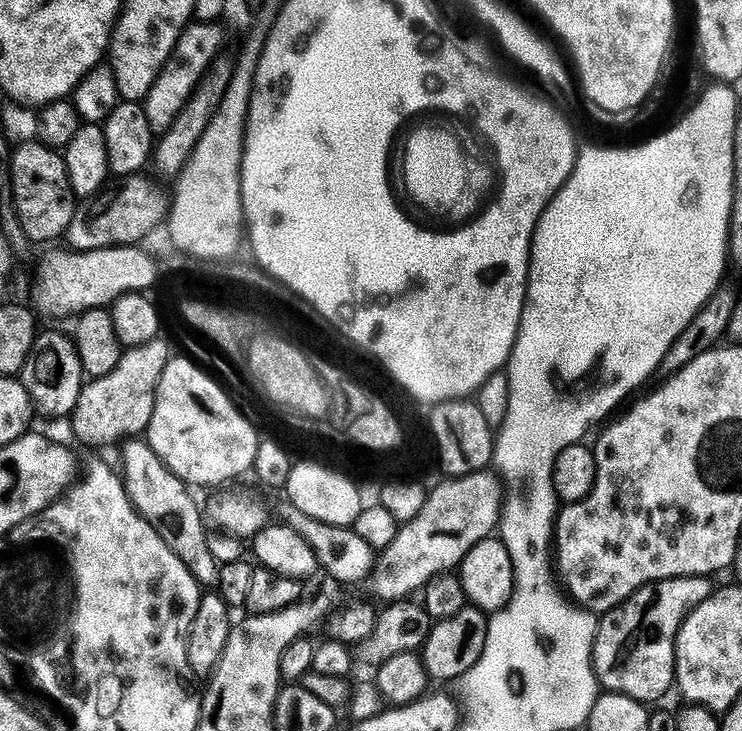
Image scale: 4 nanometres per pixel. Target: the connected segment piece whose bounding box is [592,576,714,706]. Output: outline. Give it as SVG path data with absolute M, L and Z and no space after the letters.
M687 576L686 578L678 578L677 580L664 580L658 585L649 586L635 592L626 603L620 605L619 608L615 608L614 611L603 613L600 620L600 629L596 631L596 641L594 642L594 650L592 651L592 667L596 670L596 679L600 681L601 689L607 690L609 693L617 696L629 696L631 700L637 700L638 703L645 706L652 706L655 700L660 700L668 691L673 691L676 683L676 639L680 633L680 627L683 626L689 612L693 612L695 608L702 606L702 602L706 602L712 596L714 591L712 583L713 581L707 576Z

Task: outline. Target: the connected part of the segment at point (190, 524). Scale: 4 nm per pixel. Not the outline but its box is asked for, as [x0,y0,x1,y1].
[122,438,221,590]

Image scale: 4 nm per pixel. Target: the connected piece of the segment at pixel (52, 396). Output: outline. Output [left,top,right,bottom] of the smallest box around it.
[19,331,86,420]

